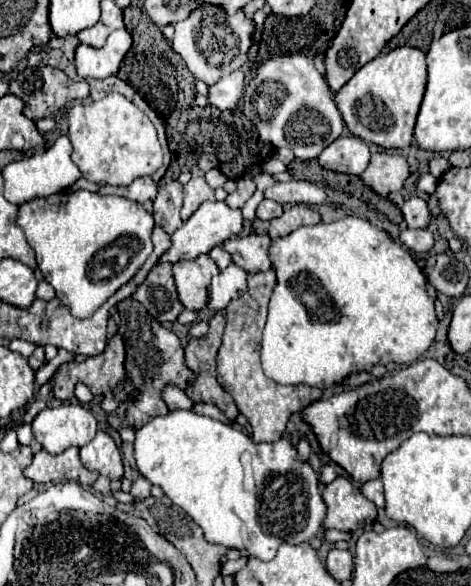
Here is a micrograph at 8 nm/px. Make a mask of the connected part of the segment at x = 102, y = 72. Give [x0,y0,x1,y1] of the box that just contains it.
[76,28,132,78]

